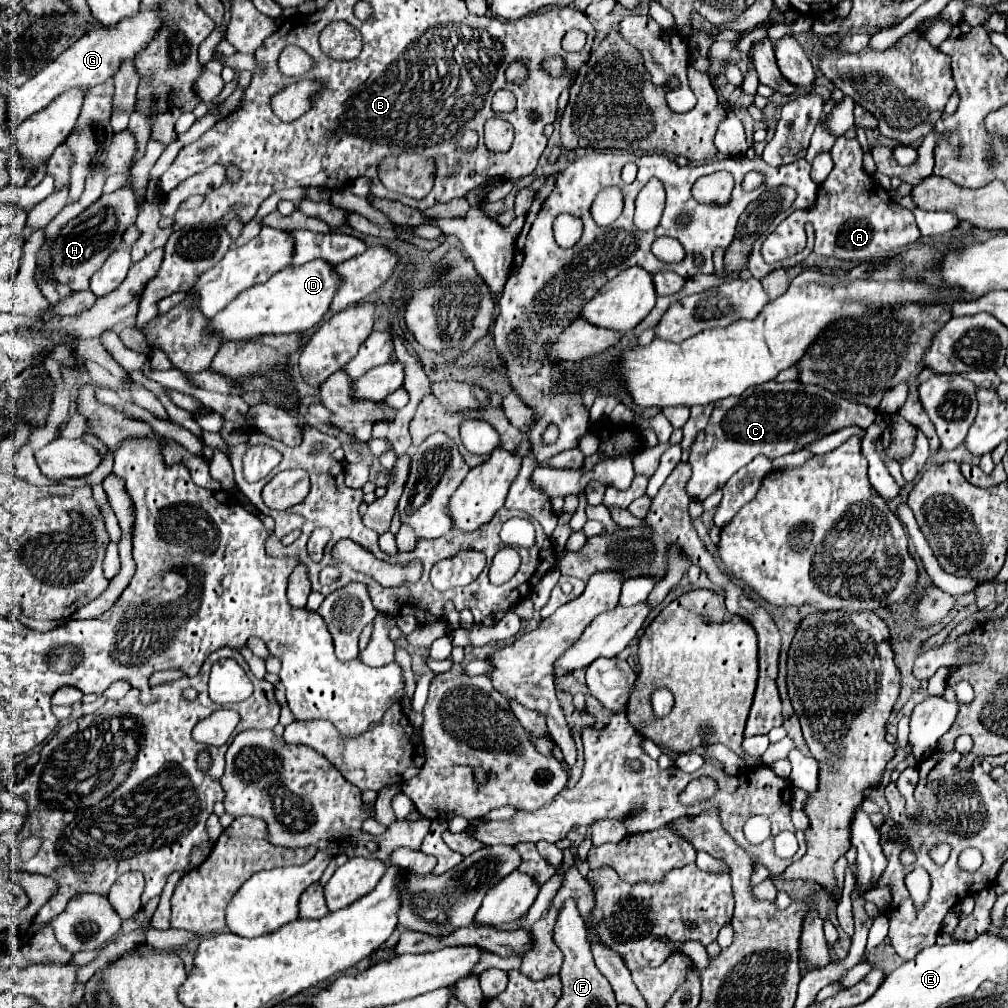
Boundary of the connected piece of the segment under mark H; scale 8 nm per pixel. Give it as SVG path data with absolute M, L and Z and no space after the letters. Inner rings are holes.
M122 186L112 194L102 194L92 206L88 206L82 214L72 218L60 234L50 244L50 266L48 268L36 268L34 280L52 280L54 284L66 284L74 292L88 290L88 282L92 274L104 264L104 260L110 256L112 250L116 250L122 244L122 234L128 226L136 220L136 202L130 186Z

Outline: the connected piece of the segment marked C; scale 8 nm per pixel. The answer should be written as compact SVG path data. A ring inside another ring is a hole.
M766 382L752 386L740 398L724 398L716 402L708 426L698 432L698 438L690 452L692 476L688 480L688 494L704 500L718 488L722 488L732 474L750 464L758 454L774 460L788 452L802 450L806 444L828 436L846 426L868 428L876 420L878 412L864 404L842 404L842 400L830 390L802 382Z

